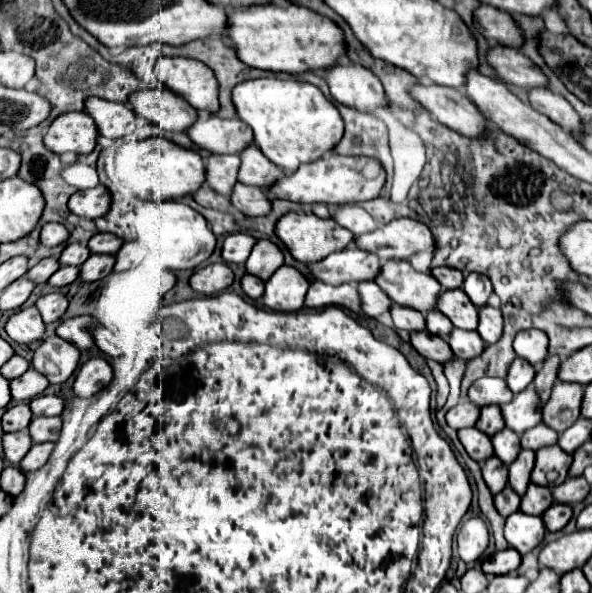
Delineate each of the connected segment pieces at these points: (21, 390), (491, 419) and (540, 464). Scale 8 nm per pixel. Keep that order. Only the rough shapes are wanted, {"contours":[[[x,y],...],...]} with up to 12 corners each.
{"contours":[[[35,368],[11,382],[13,402],[39,396],[49,380]],[[483,406],[477,428],[487,436],[501,432],[505,420],[499,406]],[[559,446],[537,450],[531,482],[549,486],[547,472],[569,476],[573,456]]]}

